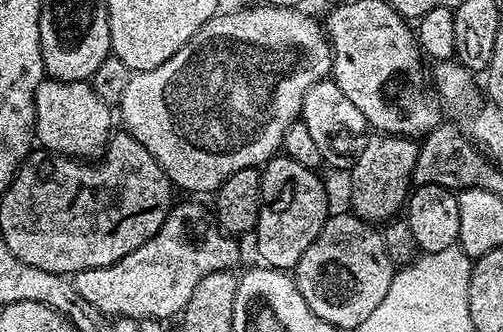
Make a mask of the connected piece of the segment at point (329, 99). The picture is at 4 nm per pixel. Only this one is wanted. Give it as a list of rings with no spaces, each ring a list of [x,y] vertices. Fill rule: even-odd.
[[[330,77],[318,81],[310,89],[310,93],[306,93],[300,119],[310,129],[311,139],[318,145],[318,151],[327,166],[350,169],[356,164],[356,158],[360,156],[362,149],[366,149],[370,138],[366,117],[362,117],[359,109],[350,102],[350,97],[346,97],[346,93],[342,93],[342,89],[338,89],[338,85]]]

